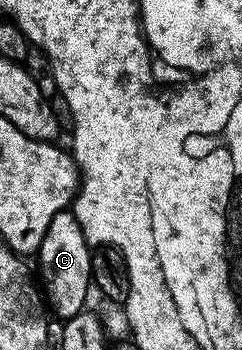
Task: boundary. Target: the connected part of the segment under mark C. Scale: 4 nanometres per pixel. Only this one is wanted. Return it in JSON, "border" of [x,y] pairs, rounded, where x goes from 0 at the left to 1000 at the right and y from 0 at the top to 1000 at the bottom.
{"border":[[[264,600],[244,606],[240,614],[207,631],[207,649],[194,651],[190,671],[178,674],[178,689],[165,697],[165,709],[153,711],[149,740],[157,740],[157,757],[165,763],[165,780],[157,769],[157,786],[165,786],[174,826],[202,866],[227,889],[219,894],[236,909],[252,914],[281,914],[306,900],[335,894],[351,886],[347,871],[364,849],[364,826],[376,829],[376,703],[351,683],[351,671],[339,669],[335,640],[322,637],[314,617],[293,600]]]}

